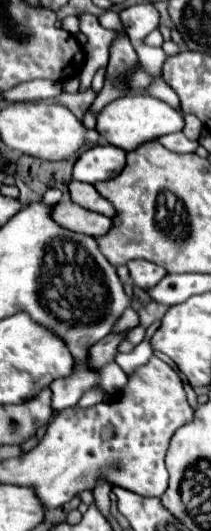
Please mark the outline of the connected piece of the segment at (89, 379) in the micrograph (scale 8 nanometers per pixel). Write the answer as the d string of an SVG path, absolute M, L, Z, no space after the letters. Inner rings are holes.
M78 367L68 375L68 379L56 379L56 383L50 385L52 389L52 409L64 411L68 407L76 407L84 391L88 391L92 385L98 383L98 373L92 369Z

